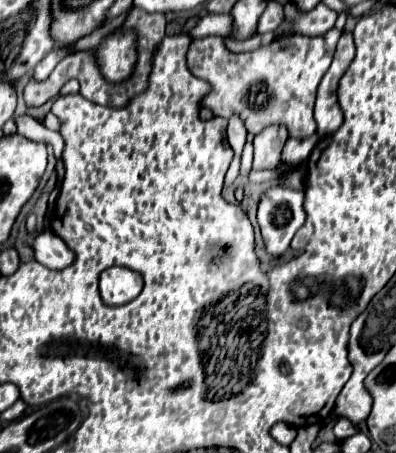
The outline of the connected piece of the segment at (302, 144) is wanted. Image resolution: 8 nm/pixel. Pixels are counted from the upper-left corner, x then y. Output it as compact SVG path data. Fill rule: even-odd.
M312 135L312 137L306 137L306 139L288 139L284 149L282 149L282 157L280 161L284 163L300 163L300 161L306 161L314 149L314 145L318 143L318 135Z

